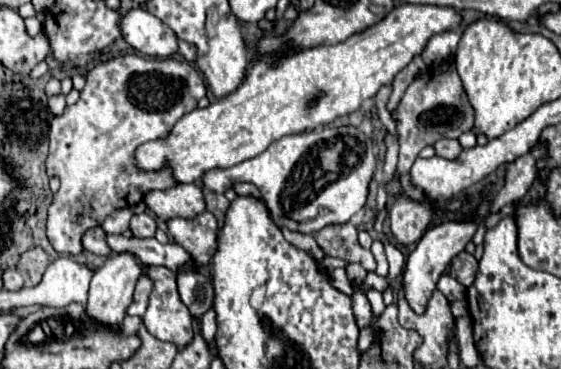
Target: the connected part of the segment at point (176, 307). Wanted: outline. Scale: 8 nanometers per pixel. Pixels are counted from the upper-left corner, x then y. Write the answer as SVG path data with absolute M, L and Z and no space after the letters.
M148 267L148 275L154 281L154 291L150 295L148 309L146 309L144 317L142 317L146 329L154 337L158 337L162 341L170 341L176 347L186 347L192 341L192 337L194 337L194 331L192 331L192 315L190 315L188 307L182 303L182 299L178 295L176 273L170 271L168 267Z

